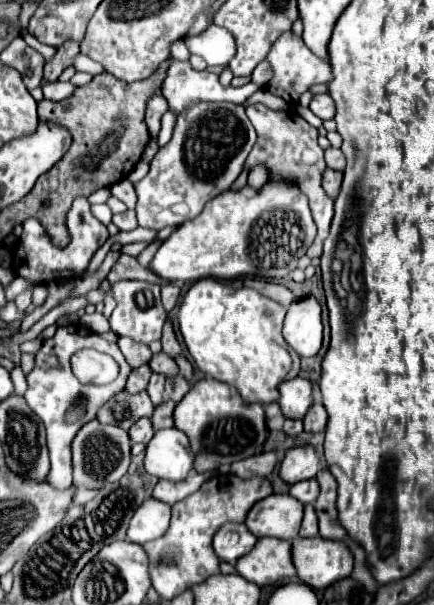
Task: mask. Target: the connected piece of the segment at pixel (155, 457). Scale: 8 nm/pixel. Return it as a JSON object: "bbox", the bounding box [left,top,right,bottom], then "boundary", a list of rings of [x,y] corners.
{"bbox":[144,427,194,481],"boundary":[[[176,427],[156,431],[146,445],[144,469],[158,479],[182,481],[192,471],[192,463],[194,455],[188,437]]]}

